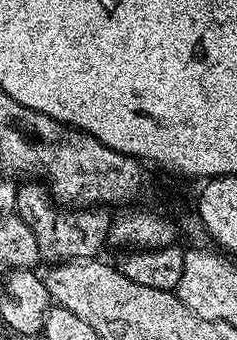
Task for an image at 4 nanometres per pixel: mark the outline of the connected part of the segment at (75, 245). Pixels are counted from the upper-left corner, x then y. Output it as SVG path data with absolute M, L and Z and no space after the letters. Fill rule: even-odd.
M25 182L17 189L16 215L20 216L35 234L39 242L39 254L45 262L64 262L66 260L88 260L96 257L101 247L106 247L109 239L110 213L104 207L92 210L70 210L58 206L47 195L47 188L41 182Z

